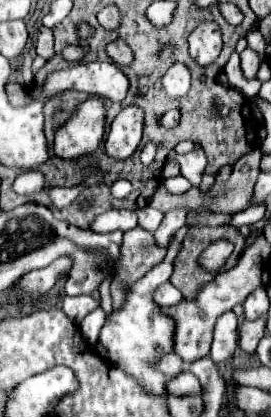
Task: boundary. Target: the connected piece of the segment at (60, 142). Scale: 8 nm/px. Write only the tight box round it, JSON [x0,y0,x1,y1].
[55,97,105,159]

